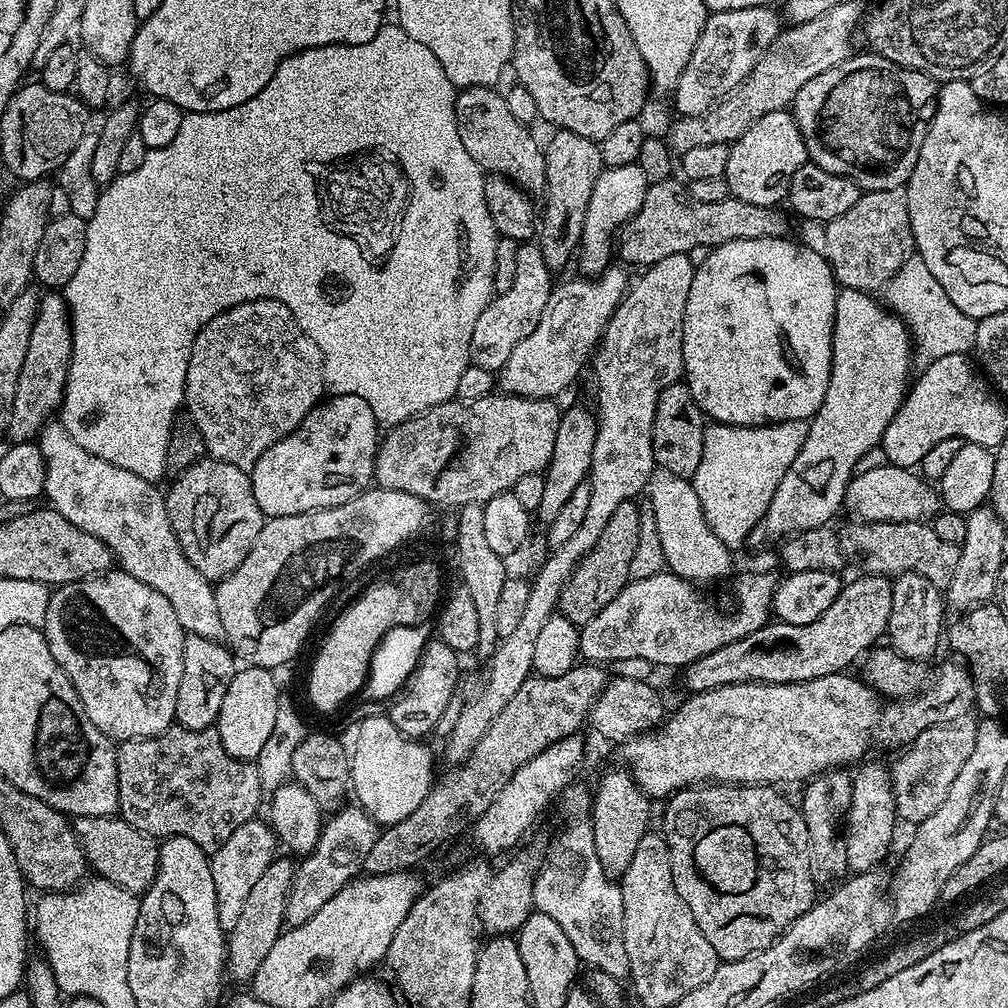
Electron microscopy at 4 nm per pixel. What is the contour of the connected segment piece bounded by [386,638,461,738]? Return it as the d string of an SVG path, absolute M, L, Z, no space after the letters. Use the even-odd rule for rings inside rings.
M438 638L429 639L416 668L403 684L402 691L395 697L396 705L386 712L401 734L411 738L424 738L427 732L435 733L442 710L446 709L450 696L461 683L460 660L461 657L453 648L446 646L446 642Z

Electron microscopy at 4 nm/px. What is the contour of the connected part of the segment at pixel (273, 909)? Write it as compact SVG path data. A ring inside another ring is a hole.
M278 856L272 860L265 873L258 878L253 889L250 890L249 897L246 898L237 925L227 935L228 948L225 969L231 979L233 977L236 980L244 980L244 982L251 981L252 976L257 972L259 966L262 966L263 959L267 954L270 954L271 947L274 946L284 930L285 902L289 897L295 872L293 859L285 857Z

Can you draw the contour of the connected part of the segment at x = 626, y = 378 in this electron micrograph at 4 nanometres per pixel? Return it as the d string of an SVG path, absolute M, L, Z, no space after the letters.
M687 252L682 254L670 254L670 258L662 258L662 262L654 262L653 264L647 265L643 269L644 272L640 277L635 277L634 283L629 287L628 291L624 293L624 301L616 308L616 313L608 319L608 324L604 327L604 335L602 337L602 343L597 347L594 353L594 359L590 364L590 372L596 375L596 437L594 438L594 458L592 459L592 465L588 471L587 484L590 486L590 502L586 509L586 515L582 518L582 526L578 526L578 531L572 535L563 546L551 549L547 554L548 557L544 560L544 565L536 572L536 578L532 578L529 590L529 597L526 601L526 610L523 611L522 618L518 618L518 626L515 627L514 634L510 637L501 639L500 643L497 644L494 654L486 662L488 668L484 672L484 685L477 690L476 696L469 695L465 704L462 706L462 714L459 715L458 722L455 723L455 727L452 733L447 736L446 745L448 745L448 760L449 765L455 766L462 764L464 760L474 750L474 746L478 746L478 742L482 738L482 734L486 734L486 730L490 726L490 722L494 722L494 718L498 718L498 714L502 714L502 706L506 706L506 702L510 702L510 698L514 698L514 694L522 686L522 682L526 682L529 676L533 675L532 670L532 659L534 658L534 646L538 639L538 633L542 631L542 626L546 623L546 618L550 618L557 611L560 603L560 595L562 590L566 586L566 582L570 578L570 574L574 574L577 564L586 553L594 546L594 542L598 542L599 535L602 534L602 530L606 530L606 522L610 522L610 514L614 514L614 510L618 510L618 506L622 506L624 500L635 501L636 495L640 496L645 491L647 486L647 479L650 478L653 469L656 468L656 459L654 458L654 450L652 449L652 427L654 426L654 410L658 406L658 394L662 394L662 390L666 390L666 386L671 384L681 383L684 375L684 355L682 354L682 334L684 333L684 315L686 314L686 298L690 298L690 282L694 282L694 274L696 273L696 264L693 257Z

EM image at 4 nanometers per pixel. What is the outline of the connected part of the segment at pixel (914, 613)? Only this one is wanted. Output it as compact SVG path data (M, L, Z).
M903 572L892 580L887 643L906 659L927 661L927 656L934 655L936 647L942 644L942 633L946 628L944 608L946 609L945 597L941 589L934 586L934 582L922 578L922 574Z

